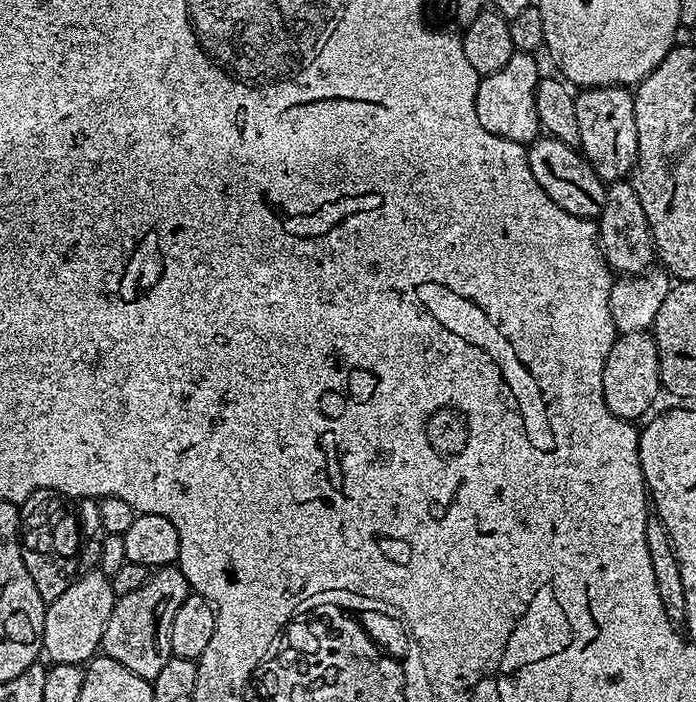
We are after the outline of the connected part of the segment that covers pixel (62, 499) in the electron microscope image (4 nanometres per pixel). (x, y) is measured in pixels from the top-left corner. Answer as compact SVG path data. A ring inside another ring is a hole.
M38 490L30 494L20 509L20 549L26 570L34 578L34 587L45 602L58 598L76 579L82 535L77 513L65 496L54 490Z

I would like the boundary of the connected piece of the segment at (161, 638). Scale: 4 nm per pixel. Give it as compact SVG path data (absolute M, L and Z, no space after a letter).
M179 567L155 569L146 583L138 586L138 590L117 599L110 622L106 622L106 630L102 634L100 647L103 655L114 658L114 662L122 662L122 666L138 674L138 678L149 682L158 678L162 666L166 666L172 656L170 626L174 622L174 614L189 594L188 583Z

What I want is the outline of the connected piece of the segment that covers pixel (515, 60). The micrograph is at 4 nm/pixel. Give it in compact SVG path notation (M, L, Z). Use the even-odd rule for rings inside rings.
M515 51L502 70L494 70L494 74L481 79L474 110L478 110L478 122L482 122L490 134L525 146L541 135L538 110L534 110L534 90L542 75L542 69L536 65L536 58L531 52Z

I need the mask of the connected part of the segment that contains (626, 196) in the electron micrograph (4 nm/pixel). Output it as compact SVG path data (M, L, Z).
M627 179L613 180L606 187L606 202L602 206L602 214L598 217L598 239L604 260L613 273L638 276L641 272L649 271L653 267L654 245L652 231L646 222L646 210L642 210L642 202L638 202L638 194Z

